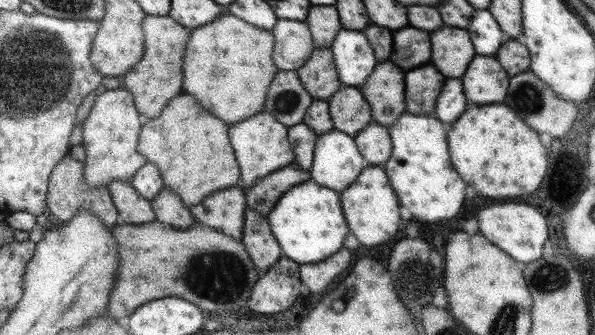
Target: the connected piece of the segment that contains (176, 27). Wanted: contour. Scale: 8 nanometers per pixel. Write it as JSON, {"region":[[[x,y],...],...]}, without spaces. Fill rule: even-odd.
{"region":[[[149,16],[142,21],[143,51],[142,60],[134,65],[129,73],[120,78],[120,87],[134,96],[134,105],[140,114],[147,119],[155,119],[161,115],[165,104],[173,96],[181,94],[181,62],[184,62],[185,44],[189,32],[185,32],[183,25],[175,22],[171,17]]]}

